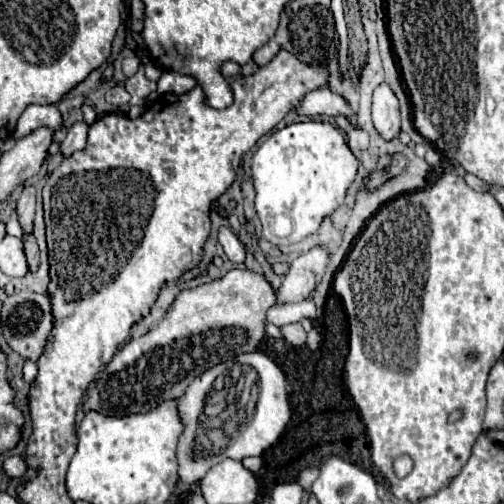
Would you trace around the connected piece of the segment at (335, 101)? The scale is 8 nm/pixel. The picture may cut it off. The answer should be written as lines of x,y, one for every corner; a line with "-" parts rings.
314,89
304,95
300,105
296,107
296,113
306,115
306,117
318,117
318,115
350,117
350,105
328,89

